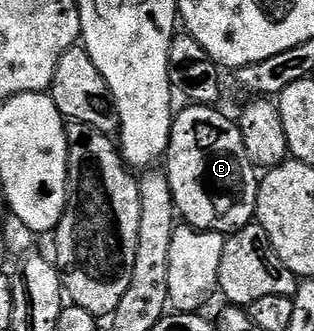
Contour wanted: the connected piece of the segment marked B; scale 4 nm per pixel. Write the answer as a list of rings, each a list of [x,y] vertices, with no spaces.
[[[187,104],[185,108],[179,108],[174,114],[170,145],[164,158],[164,170],[171,185],[177,216],[196,230],[223,235],[235,233],[255,220],[259,170],[248,159],[248,151],[244,151],[244,139],[233,116],[225,117],[221,108],[209,105]]]

